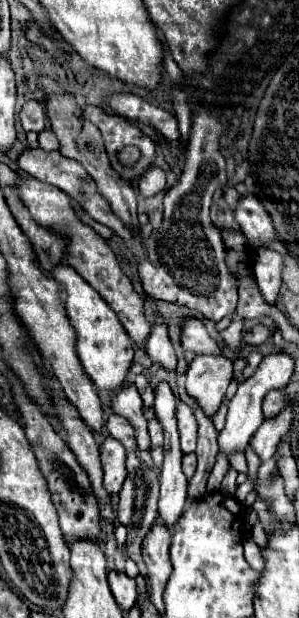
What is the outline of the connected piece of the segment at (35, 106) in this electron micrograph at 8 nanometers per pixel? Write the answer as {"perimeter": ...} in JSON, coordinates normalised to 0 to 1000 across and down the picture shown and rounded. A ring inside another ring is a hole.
{"perimeter":[[[124,162],[84,165],[64,191],[70,191],[70,204],[77,204],[84,214],[110,210],[110,214],[130,217],[151,207],[151,181],[144,181],[144,172]]]}

